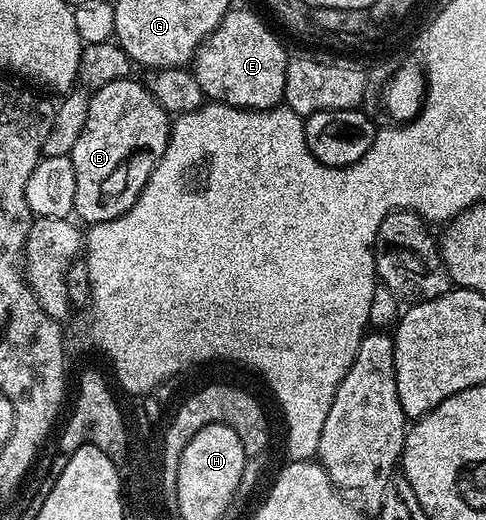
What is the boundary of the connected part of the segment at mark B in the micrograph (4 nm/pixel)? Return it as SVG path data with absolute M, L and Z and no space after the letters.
M126 77L105 83L90 94L85 127L81 127L81 135L77 135L77 143L73 143L69 154L73 175L77 175L73 213L80 222L87 221L88 226L112 221L131 210L171 134L172 118L163 104L142 80L135 80Z

